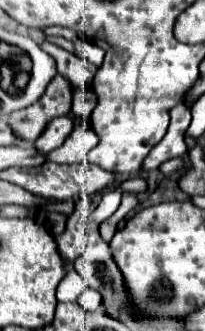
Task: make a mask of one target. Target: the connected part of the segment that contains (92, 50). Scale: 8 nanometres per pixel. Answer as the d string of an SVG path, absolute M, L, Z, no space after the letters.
M86 39L76 41L76 49L78 49L78 55L82 55L84 59L88 59L90 63L94 63L94 65L100 67L100 63L104 59L104 51L102 49L98 49L94 43L90 43Z

